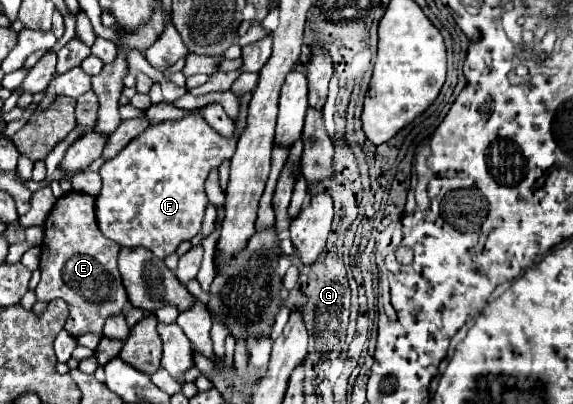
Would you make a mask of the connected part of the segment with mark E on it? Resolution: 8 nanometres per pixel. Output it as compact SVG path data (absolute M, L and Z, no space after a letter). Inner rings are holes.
M71 191L65 196L61 196L55 202L55 208L49 212L47 220L45 220L45 236L43 236L43 246L41 246L41 282L35 288L37 298L39 300L55 300L55 298L63 298L69 306L69 320L67 320L67 332L75 338L87 334L87 332L101 332L105 318L109 318L111 314L117 314L125 308L127 304L127 294L125 288L121 284L121 276L117 270L117 254L119 254L119 246L113 244L111 240L107 240L99 226L97 226L97 218L95 218L95 198L91 194L83 192Z

